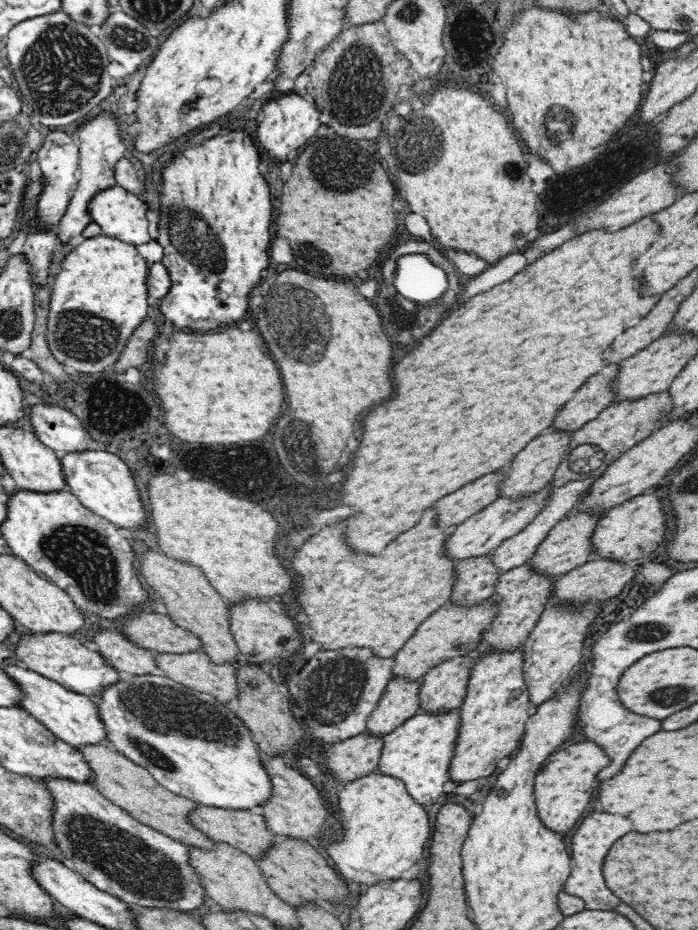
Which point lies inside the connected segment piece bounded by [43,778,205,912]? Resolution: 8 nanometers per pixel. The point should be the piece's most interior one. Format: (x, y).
(118, 854)

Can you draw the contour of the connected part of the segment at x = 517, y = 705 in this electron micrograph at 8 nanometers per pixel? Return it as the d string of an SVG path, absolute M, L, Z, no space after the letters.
M523 649L512 652L490 650L475 661L467 684L467 691L459 706L461 716L456 750L451 760L449 780L468 782L490 776L502 758L516 750L525 724L533 711L523 677Z

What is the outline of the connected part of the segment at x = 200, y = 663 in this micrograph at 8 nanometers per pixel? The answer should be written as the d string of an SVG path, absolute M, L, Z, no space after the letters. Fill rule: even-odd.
M203 650L178 654L155 652L155 663L161 670L160 674L184 684L188 689L211 694L216 700L223 703L237 698L237 670L229 662L223 662L222 664L212 662Z

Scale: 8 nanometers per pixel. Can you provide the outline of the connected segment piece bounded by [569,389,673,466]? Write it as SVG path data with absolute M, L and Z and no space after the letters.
M668 389L665 392L652 394L644 398L636 398L636 400L612 403L594 420L588 421L582 428L571 434L569 448L573 449L581 444L594 444L604 450L604 454L606 454L604 464L606 466L612 464L629 448L636 446L658 428L662 428L668 422L667 414L671 411L672 405Z

